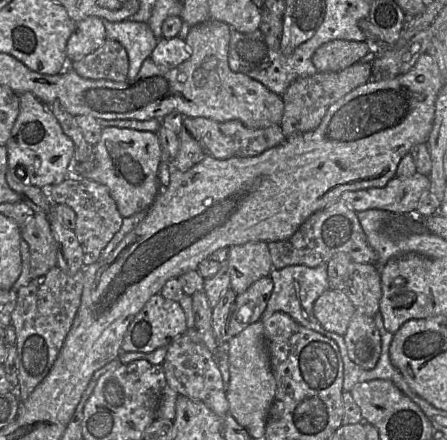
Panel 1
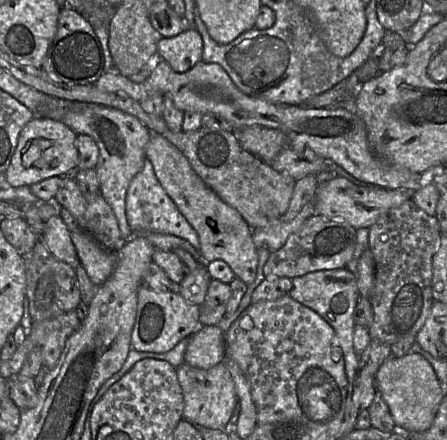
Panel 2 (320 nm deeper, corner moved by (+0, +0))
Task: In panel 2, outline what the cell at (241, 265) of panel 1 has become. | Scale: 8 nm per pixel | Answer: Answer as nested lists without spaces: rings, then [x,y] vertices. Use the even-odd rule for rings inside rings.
[[[150,133],[145,155],[165,192],[197,232],[202,260],[205,263],[223,260],[236,277],[247,286],[251,284],[256,277],[258,251],[253,242],[252,229],[241,214],[222,201],[196,174],[183,153],[162,135]]]

